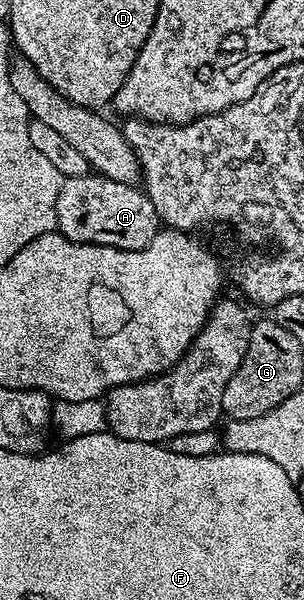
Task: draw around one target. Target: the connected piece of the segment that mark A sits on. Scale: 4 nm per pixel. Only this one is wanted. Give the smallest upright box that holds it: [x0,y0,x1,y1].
[55,172,159,250]

